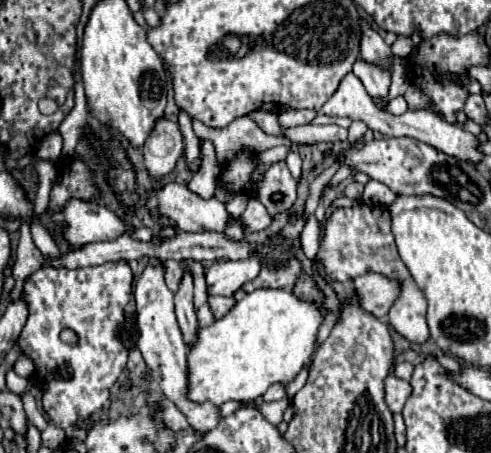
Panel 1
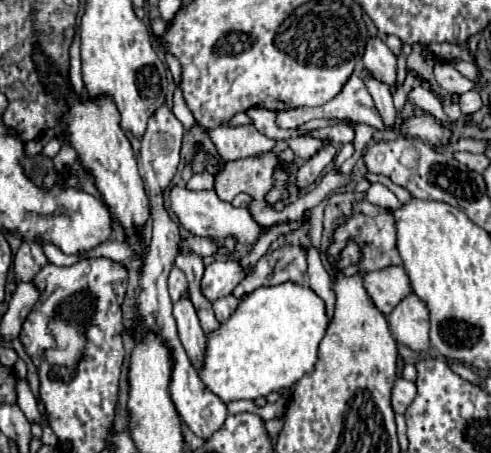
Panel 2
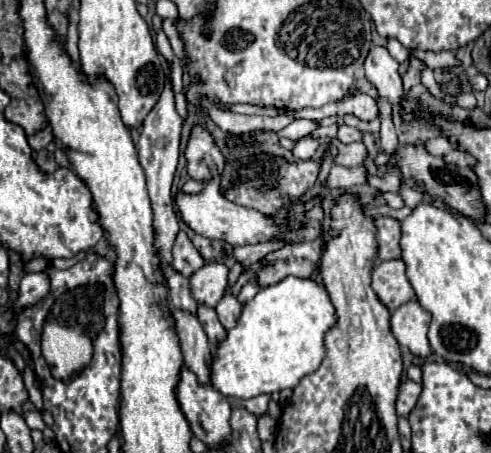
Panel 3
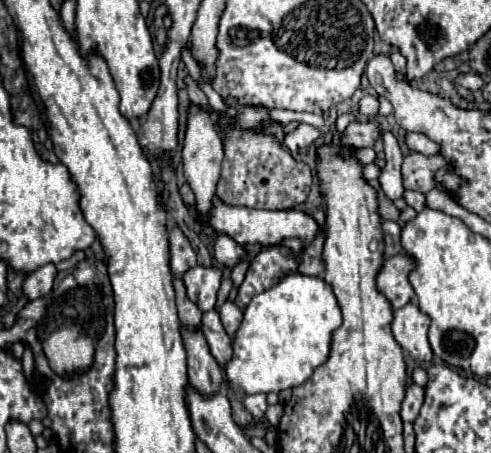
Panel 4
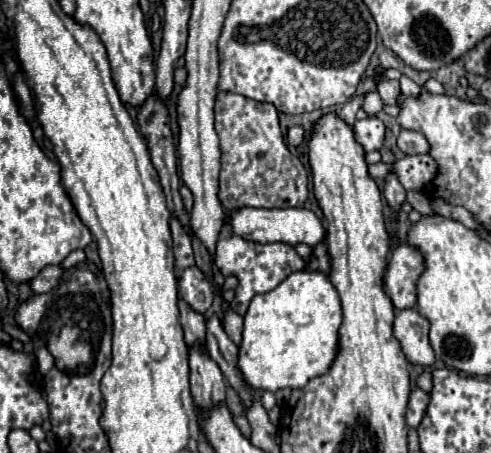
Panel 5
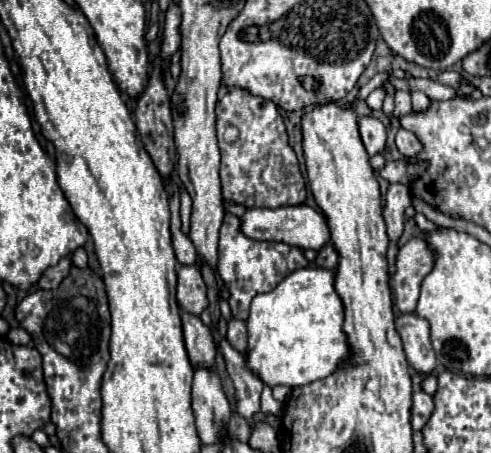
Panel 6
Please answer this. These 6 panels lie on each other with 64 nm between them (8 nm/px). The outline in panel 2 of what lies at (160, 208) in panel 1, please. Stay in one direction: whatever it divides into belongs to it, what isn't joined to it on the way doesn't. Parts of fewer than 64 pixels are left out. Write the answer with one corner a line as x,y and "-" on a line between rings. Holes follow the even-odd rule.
174,186
170,192
170,206
172,212
176,214
176,218
180,220
180,224
192,232
194,236
208,236
214,240
224,240
228,236
236,238
238,244
254,244
268,228
262,228
260,224
256,224
256,220
252,220
252,214
246,208
236,208
230,202
224,202
216,196
216,190
200,190
200,192
190,192
186,188
178,188

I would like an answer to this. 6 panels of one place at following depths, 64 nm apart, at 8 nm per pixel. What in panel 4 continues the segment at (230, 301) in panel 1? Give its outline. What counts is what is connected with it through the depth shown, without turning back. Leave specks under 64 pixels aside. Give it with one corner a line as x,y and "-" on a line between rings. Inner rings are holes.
224,302
224,306
220,308
220,320
222,320
228,336
232,338
236,334
236,328
242,322
242,312
234,302

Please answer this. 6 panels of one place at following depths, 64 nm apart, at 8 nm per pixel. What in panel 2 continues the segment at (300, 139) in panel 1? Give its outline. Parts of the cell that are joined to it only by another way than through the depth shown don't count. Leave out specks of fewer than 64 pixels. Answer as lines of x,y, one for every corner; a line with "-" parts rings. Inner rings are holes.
326,126
322,130
310,132
310,136
322,138
322,140
330,140
334,144
344,144
344,142
352,142
354,140
354,130
350,126

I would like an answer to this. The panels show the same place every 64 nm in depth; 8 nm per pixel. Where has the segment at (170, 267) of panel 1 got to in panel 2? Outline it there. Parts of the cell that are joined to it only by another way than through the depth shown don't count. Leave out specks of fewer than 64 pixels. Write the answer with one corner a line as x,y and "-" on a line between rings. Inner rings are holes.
176,266
170,270
170,276
168,276
168,292
170,292
172,302
176,302
188,294
188,280
186,280
184,272
178,270

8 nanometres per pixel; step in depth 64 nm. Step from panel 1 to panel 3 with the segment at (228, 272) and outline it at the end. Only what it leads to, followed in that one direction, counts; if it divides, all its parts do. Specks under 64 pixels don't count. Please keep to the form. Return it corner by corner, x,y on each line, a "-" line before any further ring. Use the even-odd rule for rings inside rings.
222,262
204,264
190,276
190,292
198,304
214,308
228,290
228,268

